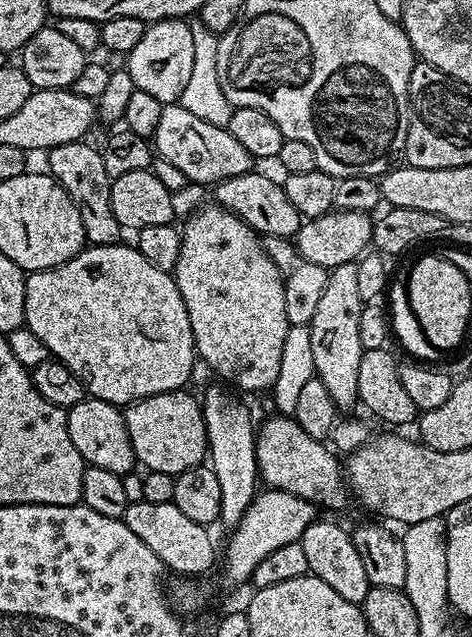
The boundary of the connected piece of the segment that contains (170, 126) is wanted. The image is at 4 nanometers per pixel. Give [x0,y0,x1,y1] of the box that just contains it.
[151,103,255,184]

